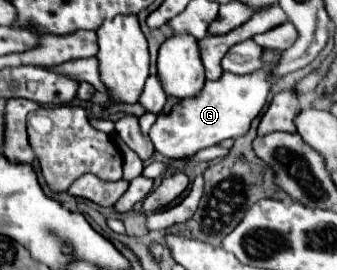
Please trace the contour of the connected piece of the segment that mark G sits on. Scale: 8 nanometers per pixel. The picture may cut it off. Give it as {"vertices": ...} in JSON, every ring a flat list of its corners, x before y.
{"vertices":[[264,49,262,59,264,67,260,67,256,73,248,75,234,75,224,71,220,79,206,81,202,93,194,99,182,99,178,101,168,115,160,113,156,123,150,129,150,141,154,143,154,149,162,153,166,159,186,159,194,155,198,149,212,147,228,137,240,137,248,133,252,119,262,111,266,105,266,97,276,81,276,75,272,69,278,65,282,57,282,51,276,49]]}

